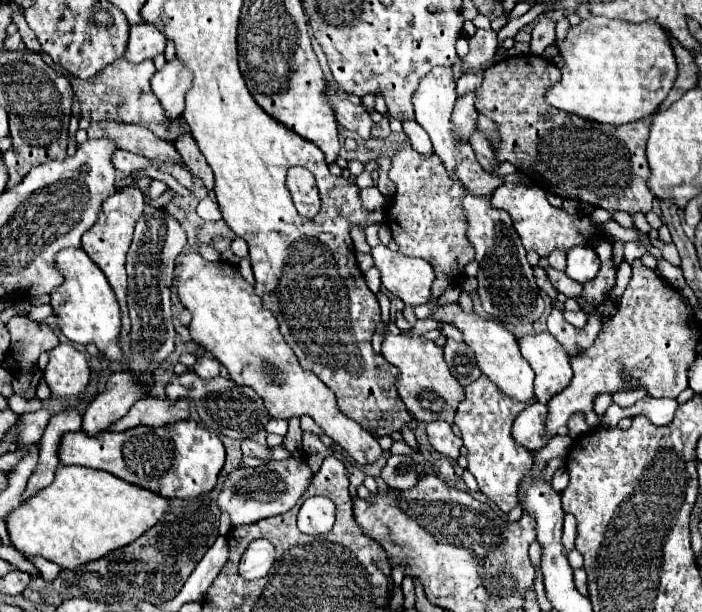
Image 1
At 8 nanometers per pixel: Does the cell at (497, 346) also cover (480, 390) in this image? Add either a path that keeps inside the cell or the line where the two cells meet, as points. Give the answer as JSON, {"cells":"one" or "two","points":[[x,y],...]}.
{"cells":"two","points":[[483,373],[486,376],[488,376],[488,378],[504,394],[506,394],[506,396],[519,400],[520,402],[528,403]]}

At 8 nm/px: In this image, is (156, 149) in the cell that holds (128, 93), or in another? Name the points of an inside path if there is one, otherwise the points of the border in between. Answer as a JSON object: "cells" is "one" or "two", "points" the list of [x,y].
{"cells":"two","points":[[91,123],[112,121],[144,126],[154,136],[173,143]]}

